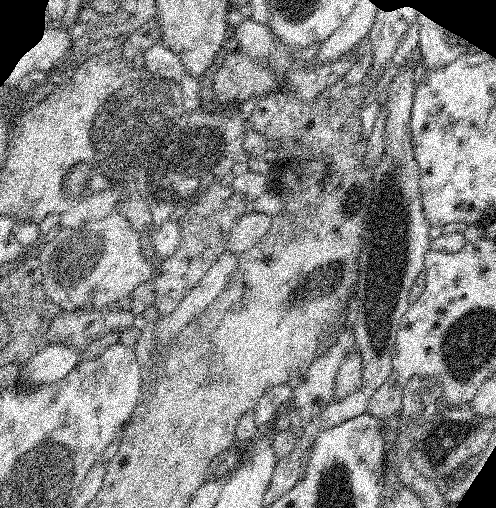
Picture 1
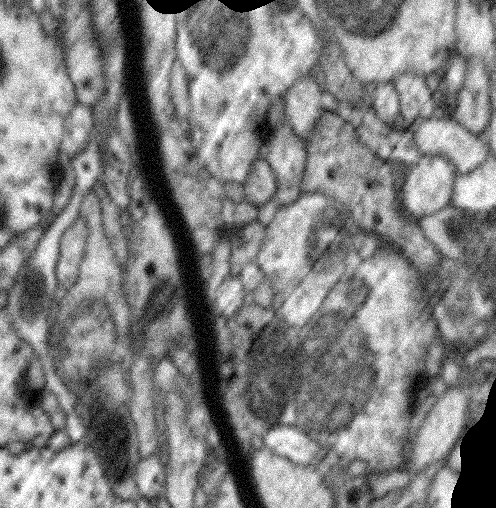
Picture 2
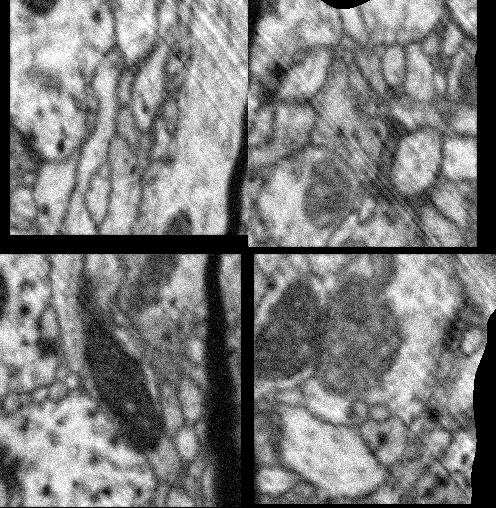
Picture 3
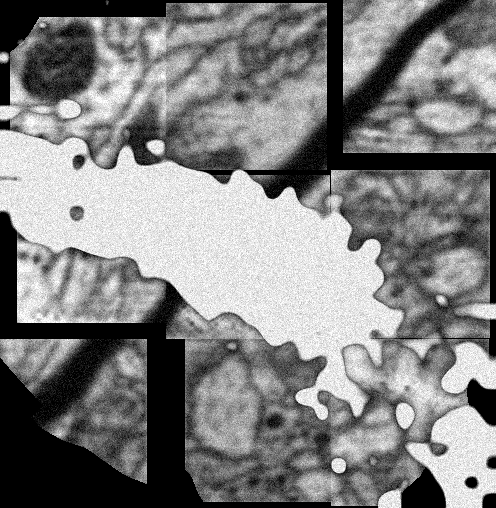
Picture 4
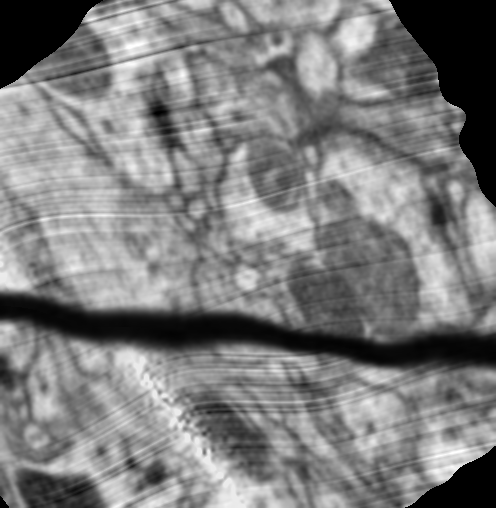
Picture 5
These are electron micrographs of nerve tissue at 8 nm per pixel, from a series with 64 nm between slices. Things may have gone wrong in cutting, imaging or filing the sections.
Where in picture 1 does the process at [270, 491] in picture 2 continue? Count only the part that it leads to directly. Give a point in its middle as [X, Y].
[191, 10]

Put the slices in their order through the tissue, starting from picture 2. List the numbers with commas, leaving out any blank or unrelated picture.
2, 5, 3, 4, 1

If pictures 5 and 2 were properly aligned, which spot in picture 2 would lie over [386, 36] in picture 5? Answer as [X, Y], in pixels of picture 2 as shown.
[495, 215]

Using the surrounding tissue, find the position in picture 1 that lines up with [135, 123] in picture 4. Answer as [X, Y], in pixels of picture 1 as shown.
[389, 316]

